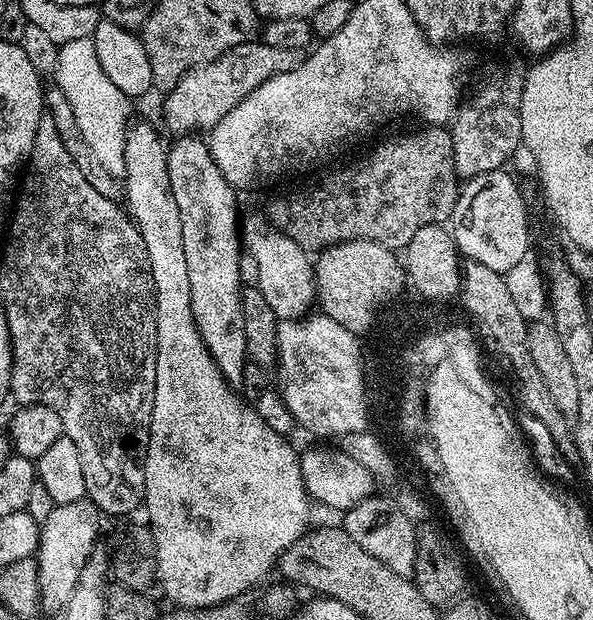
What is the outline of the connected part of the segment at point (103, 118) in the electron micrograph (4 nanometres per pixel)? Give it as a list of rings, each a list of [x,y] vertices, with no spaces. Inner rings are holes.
[[[93,38],[61,44],[52,79],[72,104],[72,113],[76,113],[76,125],[80,125],[80,133],[84,133],[84,141],[88,141],[92,153],[100,160],[100,165],[104,165],[108,173],[125,176],[124,141],[126,129],[132,122],[132,100],[120,93],[120,89],[116,89],[112,81],[108,81],[104,69],[100,69]]]

